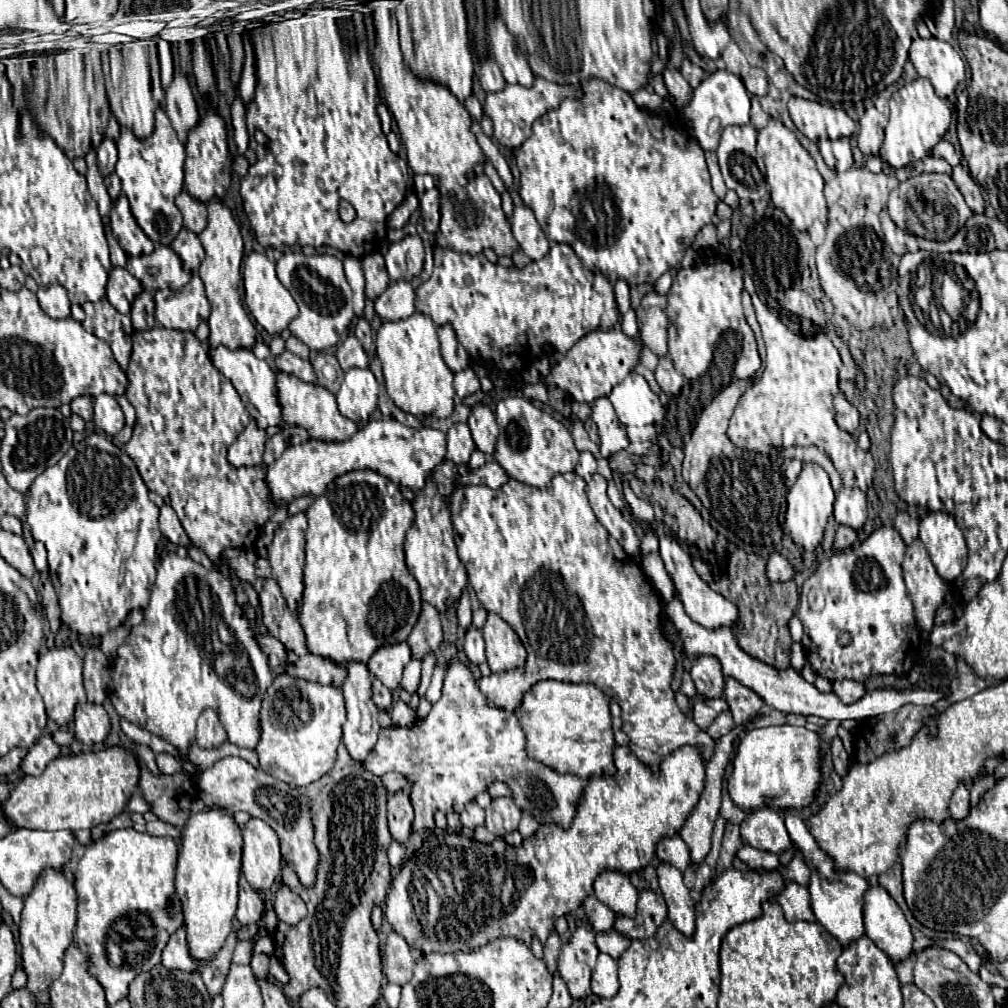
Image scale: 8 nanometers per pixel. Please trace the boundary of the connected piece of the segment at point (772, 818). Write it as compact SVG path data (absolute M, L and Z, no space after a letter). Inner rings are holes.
M771 807L751 811L740 824L740 835L743 843L769 853L783 853L791 847L783 815Z

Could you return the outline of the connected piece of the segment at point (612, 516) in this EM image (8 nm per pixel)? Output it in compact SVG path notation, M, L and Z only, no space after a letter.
M593 475L591 485L587 485L587 495L589 503L597 515L597 519L605 525L609 535L613 535L621 547L627 551L629 557L639 557L641 555L641 539L635 533L633 525L623 519L621 511L615 509L607 497L607 481L601 475Z

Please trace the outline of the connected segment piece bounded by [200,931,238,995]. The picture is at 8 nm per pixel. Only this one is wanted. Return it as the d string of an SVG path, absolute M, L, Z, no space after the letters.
M232 931L217 955L200 968L201 977L210 995L221 993L237 942L236 932Z

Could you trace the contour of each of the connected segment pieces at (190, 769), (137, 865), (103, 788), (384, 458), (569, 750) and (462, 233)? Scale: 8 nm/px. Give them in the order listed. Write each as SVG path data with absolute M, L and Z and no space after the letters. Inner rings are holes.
M169 553L157 569L157 581L151 589L145 619L131 629L125 643L117 649L117 657L111 665L109 689L117 713L133 725L143 727L171 743L179 751L177 759L183 763L183 769L191 775L197 775L201 769L189 761L188 748L195 743L197 717L207 707L217 711L233 745L253 749L261 741L259 709L267 687L273 683L273 673L269 671L265 653L253 639L253 631L249 631L249 623L241 619L243 605L245 593L235 579L225 579L225 575L205 569L189 557L181 559L175 553Z
M117 829L103 839L89 843L75 871L77 889L77 931L75 939L81 951L91 957L91 971L107 991L107 1003L113 1005L127 997L129 983L141 973L151 971L159 961L169 937L183 925L181 901L175 893L177 843L173 837L155 837L131 829Z
M111 747L97 753L57 757L47 765L47 769L39 777L25 775L19 783L11 787L9 799L3 803L3 815L15 827L25 827L25 829L45 829L45 831L91 829L95 825L109 823L115 815L123 813L131 793L137 787L137 775L139 775L137 757L133 755L133 751L121 747Z
M395 419L371 421L361 427L351 439L345 441L317 441L309 439L303 445L287 447L283 457L267 467L267 483L271 495L279 505L293 501L299 495L321 495L325 487L339 475L353 469L373 469L395 485L405 485L413 491L425 485L433 467L443 463L445 457L445 435L437 429L411 429Z
M537 681L523 697L521 727L527 737L527 755L555 771L573 773L581 779L613 775L615 739L607 695L591 683Z
M391 15L387 19L379 19L381 21L375 25L377 35L373 57L383 85L383 101L399 125L409 167L415 175L427 173L435 177L441 191L441 227L435 233L437 245L469 255L477 255L485 247L491 247L497 255L511 255L519 243L511 233L510 219L505 219L503 215L501 197L493 189L487 175L473 173L475 165L485 163L485 153L471 131L471 115L445 85L413 75L399 49L395 17Z

